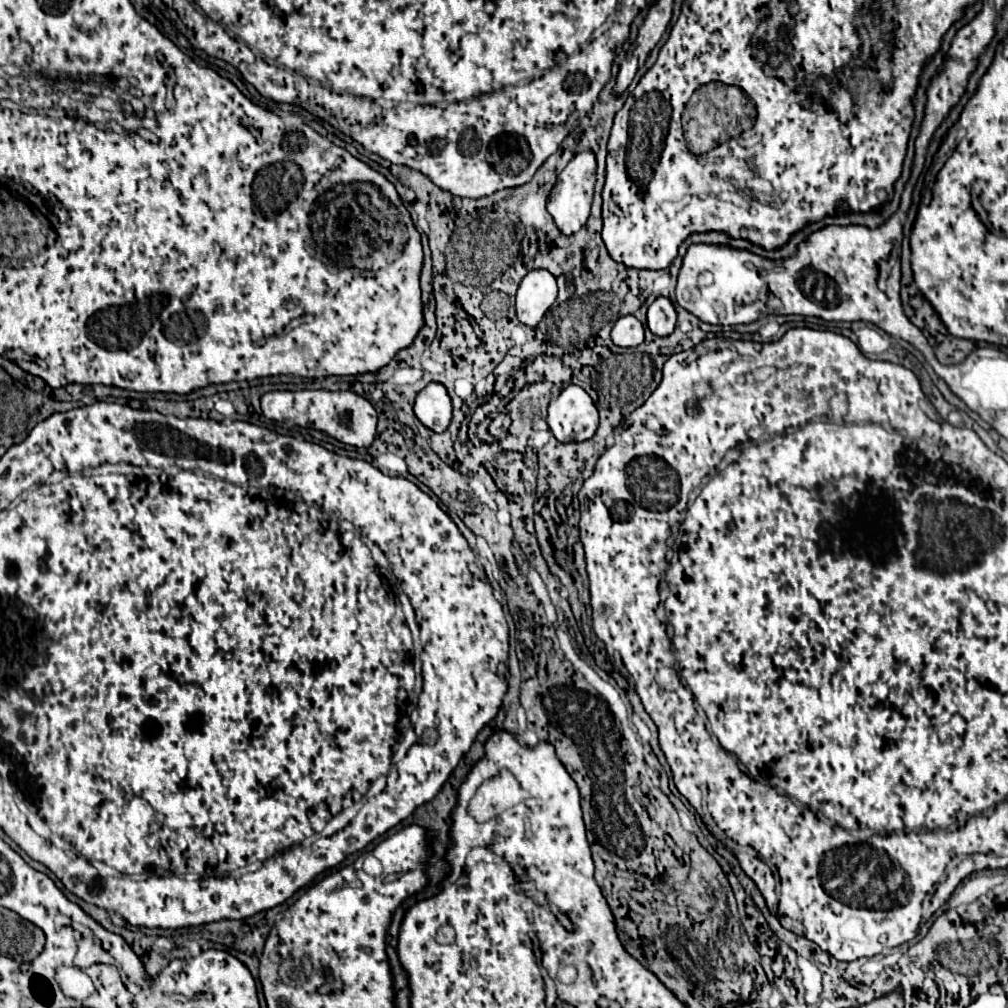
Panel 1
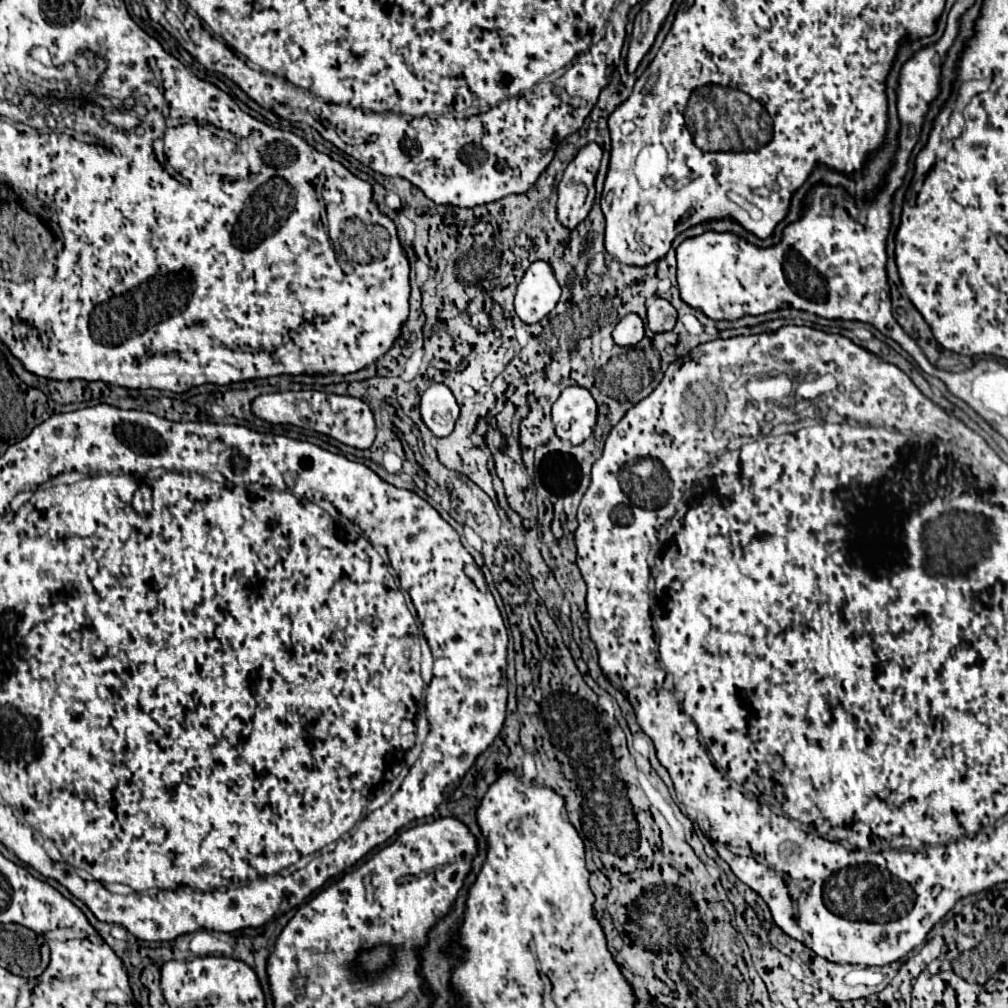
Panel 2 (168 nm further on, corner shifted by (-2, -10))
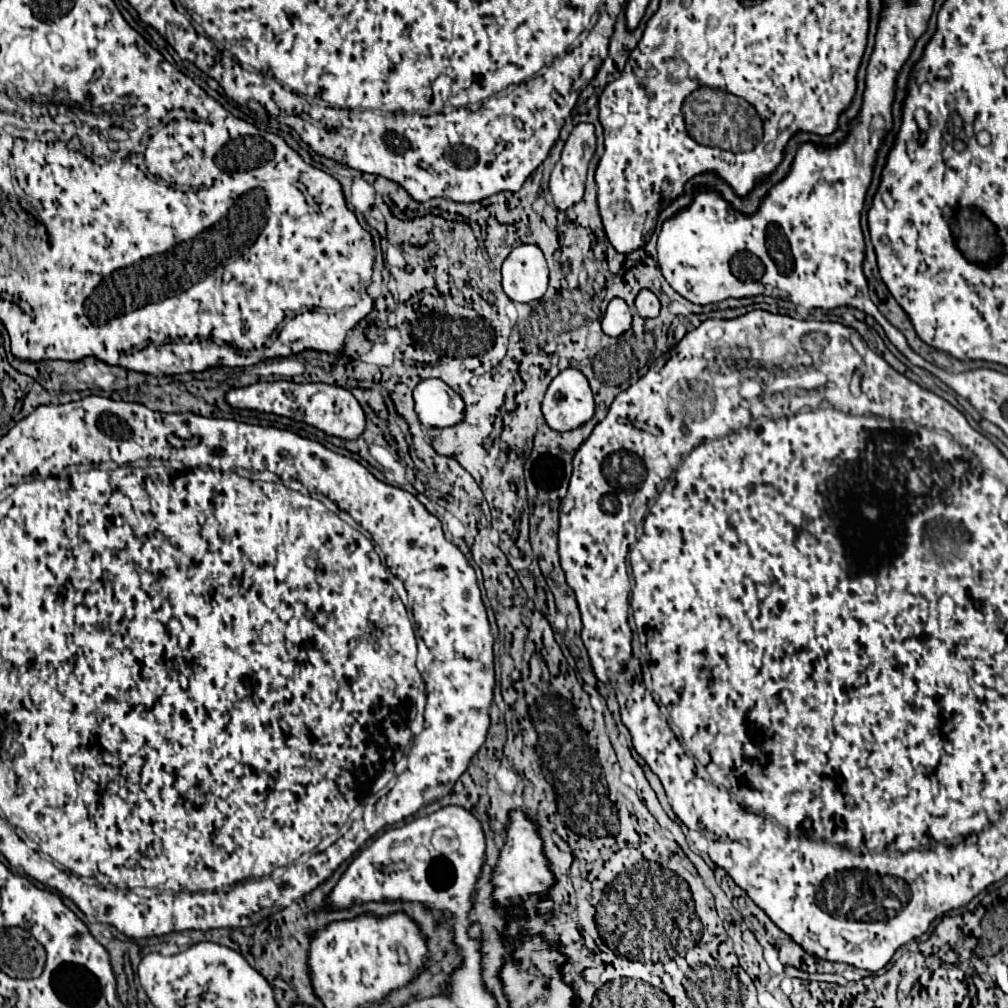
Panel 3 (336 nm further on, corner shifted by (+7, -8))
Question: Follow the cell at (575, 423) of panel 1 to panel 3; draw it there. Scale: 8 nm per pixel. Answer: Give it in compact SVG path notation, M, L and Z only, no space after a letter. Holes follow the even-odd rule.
M578 369L560 371L542 401L546 423L554 431L576 429L594 417L594 397L588 379Z

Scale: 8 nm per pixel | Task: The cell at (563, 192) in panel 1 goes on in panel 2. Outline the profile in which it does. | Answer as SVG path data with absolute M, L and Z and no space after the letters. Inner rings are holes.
M589 143L565 169L559 183L557 213L561 225L567 229L575 229L589 215L595 201L595 175L599 171L601 153L597 143Z

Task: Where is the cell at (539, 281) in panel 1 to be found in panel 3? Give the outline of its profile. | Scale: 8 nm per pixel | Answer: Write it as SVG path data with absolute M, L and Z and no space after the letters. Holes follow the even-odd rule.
M518 245L502 263L504 293L518 303L536 301L548 289L548 267L538 245Z

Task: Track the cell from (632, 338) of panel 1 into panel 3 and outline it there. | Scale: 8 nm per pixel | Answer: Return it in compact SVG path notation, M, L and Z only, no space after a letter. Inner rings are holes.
M614 297L608 303L608 309L604 313L602 331L610 337L620 337L624 331L630 329L630 323L632 323L632 315L630 315L626 301L620 297Z

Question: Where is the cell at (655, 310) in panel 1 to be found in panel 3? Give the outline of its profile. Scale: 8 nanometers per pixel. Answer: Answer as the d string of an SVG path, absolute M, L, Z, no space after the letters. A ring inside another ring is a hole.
M642 289L638 295L636 295L636 309L642 317L658 317L660 313L660 301L658 297L648 291L648 289Z

